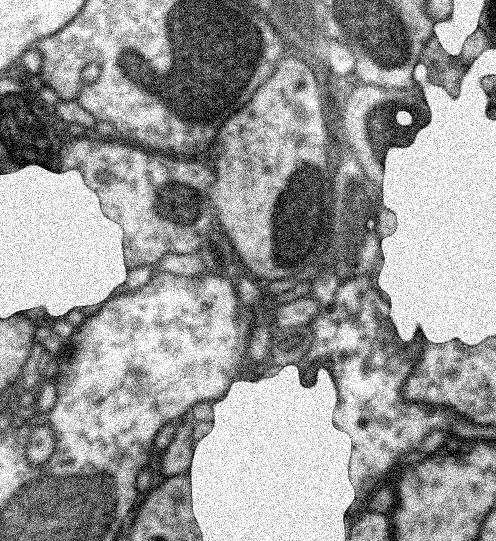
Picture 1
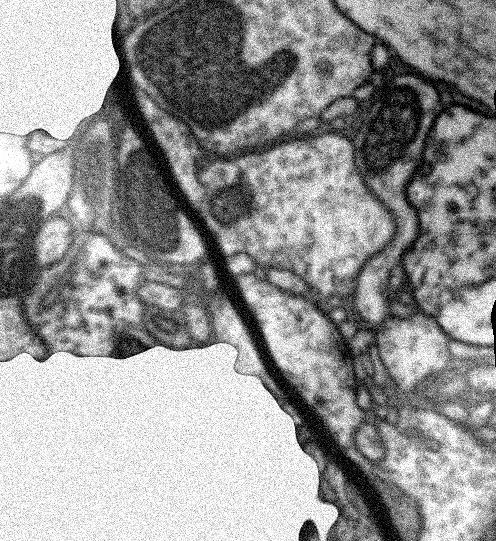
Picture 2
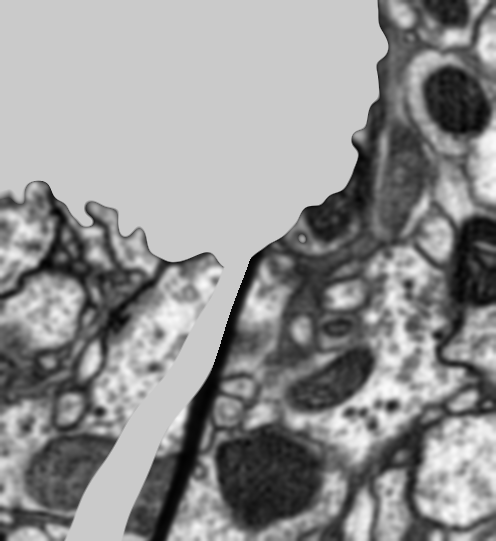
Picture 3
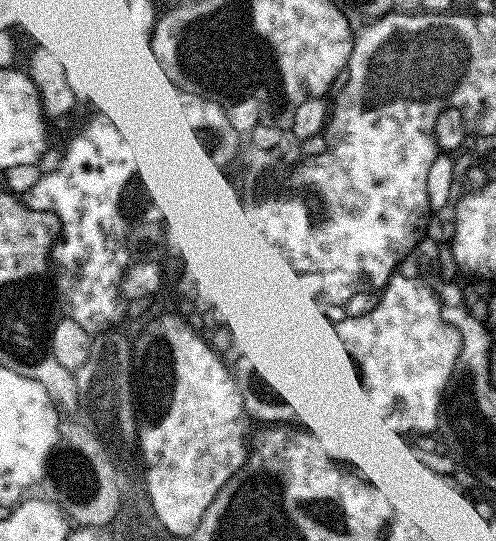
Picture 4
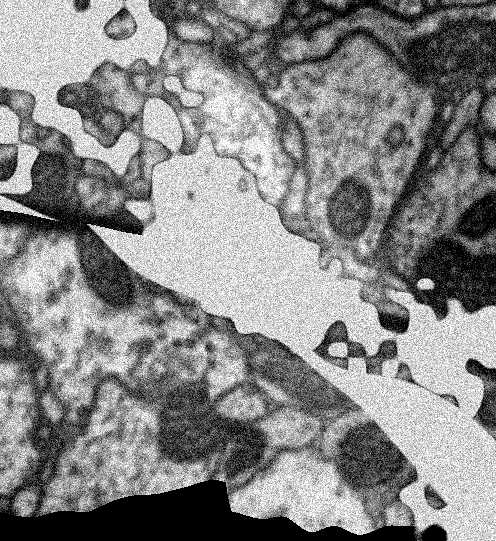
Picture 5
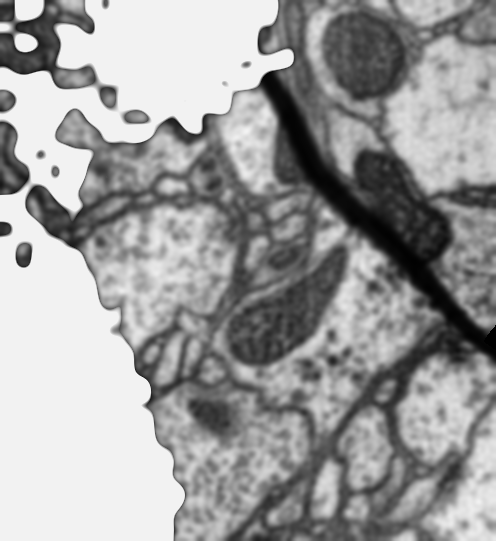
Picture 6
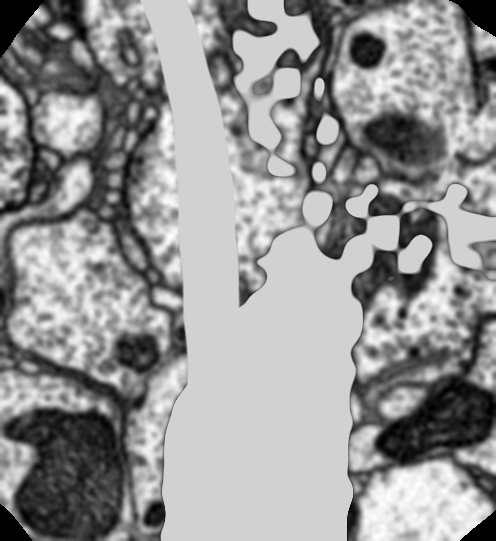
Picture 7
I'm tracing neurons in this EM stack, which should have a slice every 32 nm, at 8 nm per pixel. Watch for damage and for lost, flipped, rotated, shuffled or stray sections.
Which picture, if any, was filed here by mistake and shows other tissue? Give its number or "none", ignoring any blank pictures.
none

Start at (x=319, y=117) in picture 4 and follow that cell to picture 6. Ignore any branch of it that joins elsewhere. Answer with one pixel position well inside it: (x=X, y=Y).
(x=165, y=374)

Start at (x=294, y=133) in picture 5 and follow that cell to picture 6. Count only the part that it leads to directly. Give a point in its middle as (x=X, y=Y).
(x=116, y=204)

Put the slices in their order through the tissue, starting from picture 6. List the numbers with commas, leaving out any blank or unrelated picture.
6, 7, 2, 1, 5, 3, 4

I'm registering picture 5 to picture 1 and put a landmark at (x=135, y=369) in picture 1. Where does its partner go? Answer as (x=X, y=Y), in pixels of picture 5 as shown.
(x=202, y=120)

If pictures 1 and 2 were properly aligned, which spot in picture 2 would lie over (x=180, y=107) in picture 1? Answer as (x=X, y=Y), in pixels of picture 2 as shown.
(x=231, y=108)

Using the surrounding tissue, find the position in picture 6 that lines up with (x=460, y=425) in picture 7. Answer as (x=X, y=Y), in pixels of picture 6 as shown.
(x=417, y=224)

